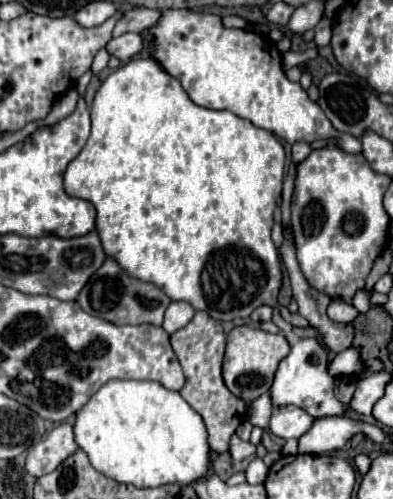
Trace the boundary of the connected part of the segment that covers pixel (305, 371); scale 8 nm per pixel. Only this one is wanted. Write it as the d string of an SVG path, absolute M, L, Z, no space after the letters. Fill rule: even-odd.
M301 338L291 346L291 352L281 360L275 382L271 386L273 406L299 406L313 418L323 416L339 416L343 412L343 404L333 394L333 376L329 374L329 348L321 344L317 338Z

